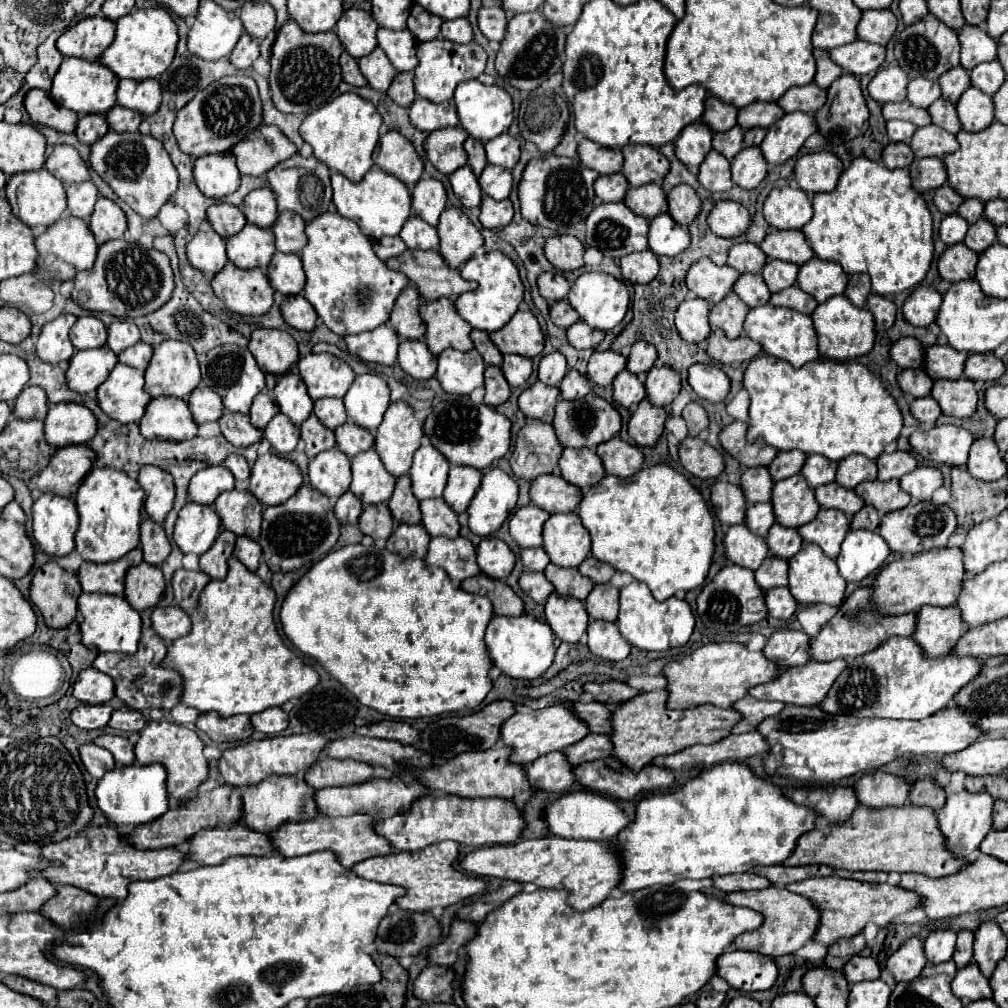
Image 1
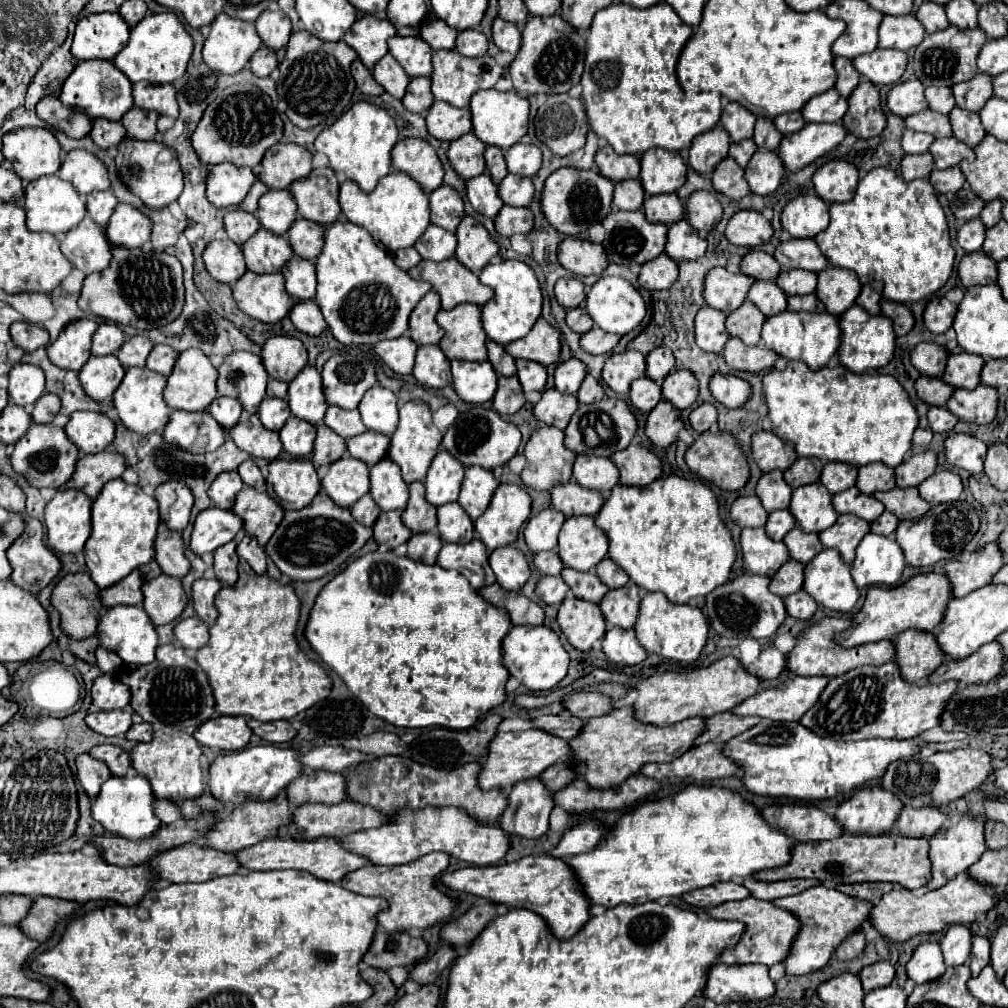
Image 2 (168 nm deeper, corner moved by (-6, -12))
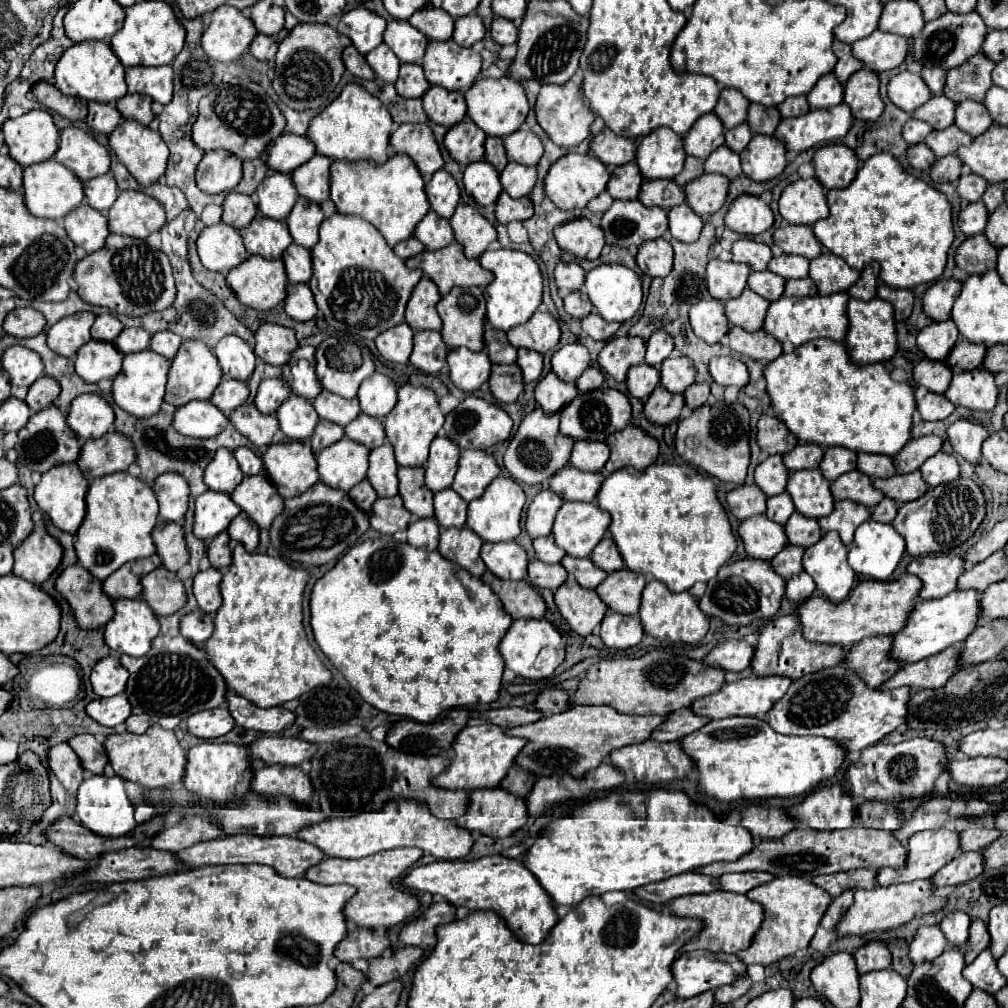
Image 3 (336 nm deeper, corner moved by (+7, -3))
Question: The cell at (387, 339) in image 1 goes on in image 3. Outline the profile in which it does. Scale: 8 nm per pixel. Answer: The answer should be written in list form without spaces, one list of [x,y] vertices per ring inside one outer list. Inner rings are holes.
[[[402,322],[402,324],[382,332],[380,336],[376,336],[374,342],[376,342],[376,348],[382,354],[382,358],[404,364],[404,362],[408,362],[408,356],[412,352],[412,336],[414,336],[414,330],[406,322]]]

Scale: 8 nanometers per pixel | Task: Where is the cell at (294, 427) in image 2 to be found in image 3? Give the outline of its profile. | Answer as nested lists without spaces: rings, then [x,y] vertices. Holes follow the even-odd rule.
[[[290,396],[278,408],[276,418],[280,422],[280,430],[290,440],[308,440],[318,424],[318,414],[312,408],[312,402],[300,396]]]

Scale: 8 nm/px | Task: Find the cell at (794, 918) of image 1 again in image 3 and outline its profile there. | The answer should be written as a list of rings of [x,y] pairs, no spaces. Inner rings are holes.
[[[718,890],[718,892],[710,892],[710,894],[680,896],[670,902],[670,910],[678,916],[702,918],[706,924],[702,934],[696,936],[694,940],[690,940],[684,946],[684,950],[710,950],[710,952],[736,954],[740,950],[746,950],[746,946],[750,946],[752,936],[756,936],[756,932],[760,930],[762,920],[764,920],[764,908],[758,902],[752,902],[744,894],[734,894],[734,892],[726,892],[726,890]]]

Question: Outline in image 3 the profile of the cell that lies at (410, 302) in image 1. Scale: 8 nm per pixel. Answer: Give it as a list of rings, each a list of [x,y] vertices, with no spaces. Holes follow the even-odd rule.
[[[422,278],[408,300],[404,314],[406,324],[410,324],[410,328],[414,330],[440,330],[442,320],[436,312],[438,300],[440,300],[438,286],[432,280]]]

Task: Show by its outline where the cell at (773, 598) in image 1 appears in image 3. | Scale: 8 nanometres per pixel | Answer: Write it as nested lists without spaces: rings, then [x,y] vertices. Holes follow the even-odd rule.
[[[802,572],[802,574],[786,580],[786,594],[784,596],[790,602],[804,602],[814,594],[814,588],[816,588],[814,580],[806,572]]]

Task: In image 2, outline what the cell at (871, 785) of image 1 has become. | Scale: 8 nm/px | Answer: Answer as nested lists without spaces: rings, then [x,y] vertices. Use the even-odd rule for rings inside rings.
[[[865,787],[837,807],[835,821],[849,835],[889,833],[901,807],[903,805],[893,797],[893,793],[881,787]]]

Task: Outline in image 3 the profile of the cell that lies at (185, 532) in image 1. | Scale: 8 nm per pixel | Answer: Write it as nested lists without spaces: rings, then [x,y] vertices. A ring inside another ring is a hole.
[[[206,490],[196,500],[194,510],[194,536],[200,540],[210,540],[240,514],[238,504],[232,502],[230,494],[226,492],[212,492]]]

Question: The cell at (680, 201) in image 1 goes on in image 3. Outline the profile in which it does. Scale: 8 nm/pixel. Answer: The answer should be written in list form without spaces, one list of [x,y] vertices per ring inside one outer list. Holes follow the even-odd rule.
[[[704,174],[684,186],[686,206],[702,220],[722,208],[728,194],[728,180],[720,174]]]

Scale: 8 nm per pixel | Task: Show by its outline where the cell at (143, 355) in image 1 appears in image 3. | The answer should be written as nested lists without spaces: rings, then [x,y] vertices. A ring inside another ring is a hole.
[[[156,332],[150,340],[150,350],[160,352],[160,356],[166,356],[168,360],[172,360],[176,356],[180,344],[182,344],[180,336],[174,336],[172,332]]]

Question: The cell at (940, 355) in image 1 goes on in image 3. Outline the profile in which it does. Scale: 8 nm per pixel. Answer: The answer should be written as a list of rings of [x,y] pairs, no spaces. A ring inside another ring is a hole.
[[[960,340],[952,350],[950,356],[946,358],[948,368],[952,370],[974,370],[982,366],[982,358],[984,358],[986,346],[984,344],[972,344],[966,340]]]

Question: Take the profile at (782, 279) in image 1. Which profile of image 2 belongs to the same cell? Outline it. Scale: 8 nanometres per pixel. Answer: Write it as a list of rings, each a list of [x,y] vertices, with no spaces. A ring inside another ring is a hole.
[[[787,269],[787,271],[779,273],[775,283],[787,295],[807,295],[807,293],[815,291],[817,275],[813,271],[805,271],[805,269]]]

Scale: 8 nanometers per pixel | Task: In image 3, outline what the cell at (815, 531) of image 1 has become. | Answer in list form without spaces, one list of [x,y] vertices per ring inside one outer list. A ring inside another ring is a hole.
[[[838,500],[834,504],[834,512],[820,518],[818,524],[824,532],[836,530],[840,534],[840,540],[844,546],[852,542],[854,530],[870,518],[870,510],[864,508],[862,504],[852,504],[850,500]]]

